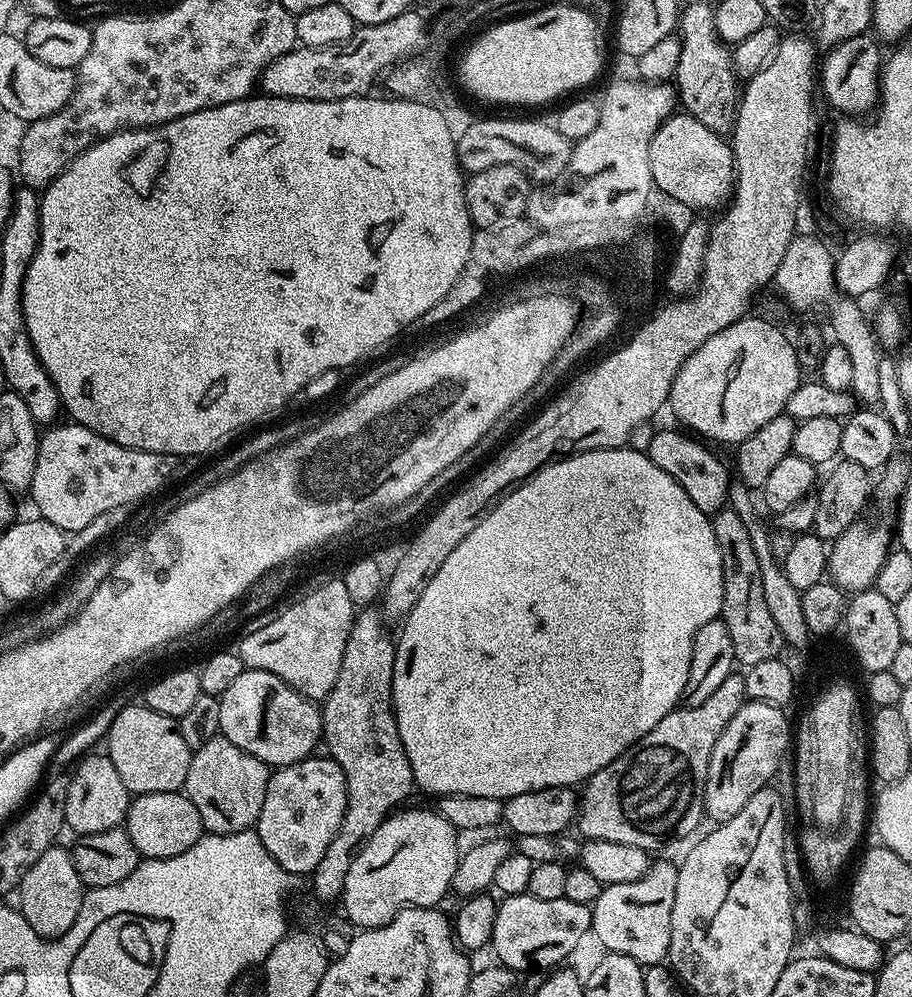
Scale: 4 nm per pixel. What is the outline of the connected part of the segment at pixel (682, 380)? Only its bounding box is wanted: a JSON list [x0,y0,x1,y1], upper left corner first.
[668,314,801,446]

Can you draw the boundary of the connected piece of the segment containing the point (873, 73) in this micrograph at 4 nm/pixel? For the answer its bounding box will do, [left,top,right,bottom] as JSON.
[818,34,882,118]

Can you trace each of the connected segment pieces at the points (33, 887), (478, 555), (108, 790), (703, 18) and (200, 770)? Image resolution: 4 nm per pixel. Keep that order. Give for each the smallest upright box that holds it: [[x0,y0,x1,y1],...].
[[18,846,86,940],[392,446,722,801],[64,754,130,836],[674,4,738,134],[182,735,270,836]]

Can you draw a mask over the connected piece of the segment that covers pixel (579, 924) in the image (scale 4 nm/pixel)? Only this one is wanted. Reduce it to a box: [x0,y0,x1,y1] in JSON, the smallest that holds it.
[490,894,592,974]

